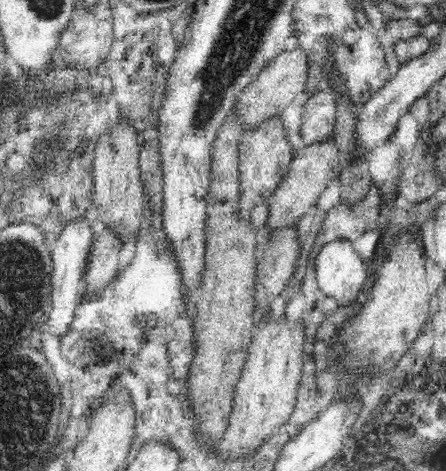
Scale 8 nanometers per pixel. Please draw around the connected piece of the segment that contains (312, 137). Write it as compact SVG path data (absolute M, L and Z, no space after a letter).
M317 91L305 103L301 136L305 146L325 142L332 137L337 119L337 95L334 91Z

